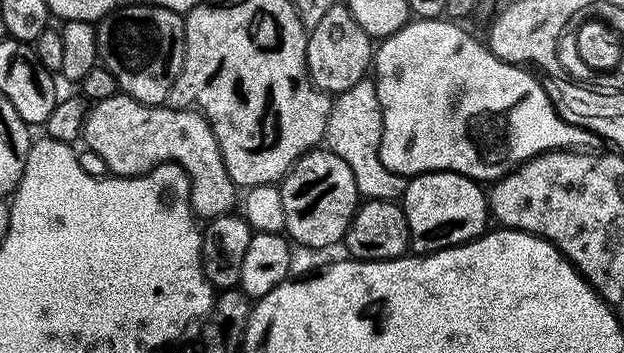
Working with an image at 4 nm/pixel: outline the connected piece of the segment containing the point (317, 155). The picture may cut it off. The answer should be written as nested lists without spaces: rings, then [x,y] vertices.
[[[327,148],[308,150],[288,169],[278,187],[287,237],[297,247],[309,246],[312,250],[324,250],[347,235],[362,198],[354,172],[350,172],[350,164]]]

